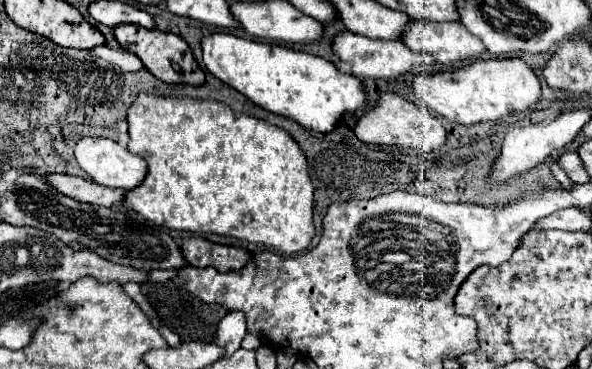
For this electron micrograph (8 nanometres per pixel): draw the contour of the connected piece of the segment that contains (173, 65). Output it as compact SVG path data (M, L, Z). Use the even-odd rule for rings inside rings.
M118 24L114 28L114 36L118 40L118 44L136 54L144 66L162 82L170 82L170 84L192 84L192 86L200 86L204 84L204 72L202 68L196 64L194 56L192 56L192 50L188 48L188 44L178 36L178 34L172 34L172 32L160 32L156 28L144 28L144 26L138 26L138 24ZM176 68L180 68L180 72L176 72Z

